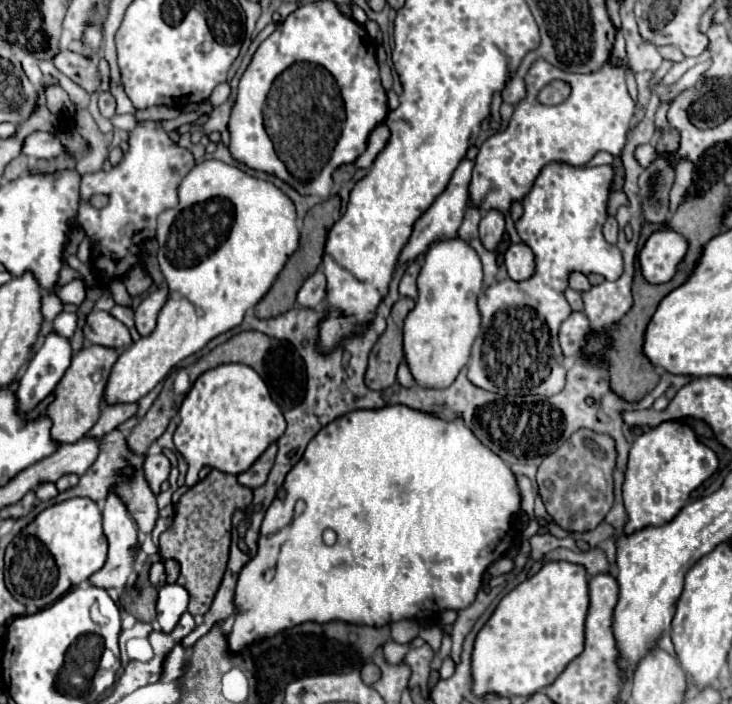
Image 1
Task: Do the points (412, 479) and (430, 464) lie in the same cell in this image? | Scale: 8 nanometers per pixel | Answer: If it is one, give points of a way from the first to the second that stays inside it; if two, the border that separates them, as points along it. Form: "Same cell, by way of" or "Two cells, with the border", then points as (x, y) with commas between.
Same cell, by way of (426, 478)

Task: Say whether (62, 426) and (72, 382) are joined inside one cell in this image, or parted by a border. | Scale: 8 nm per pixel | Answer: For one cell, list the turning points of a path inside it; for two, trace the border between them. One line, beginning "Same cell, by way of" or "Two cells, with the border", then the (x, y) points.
Same cell, by way of (70, 402)

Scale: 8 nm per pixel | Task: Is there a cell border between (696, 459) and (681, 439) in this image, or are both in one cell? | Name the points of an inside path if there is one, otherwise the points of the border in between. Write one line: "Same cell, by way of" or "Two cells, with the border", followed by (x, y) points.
Same cell, by way of (691, 445)

